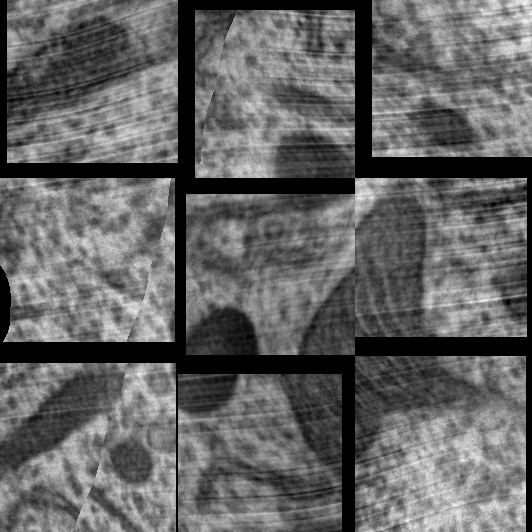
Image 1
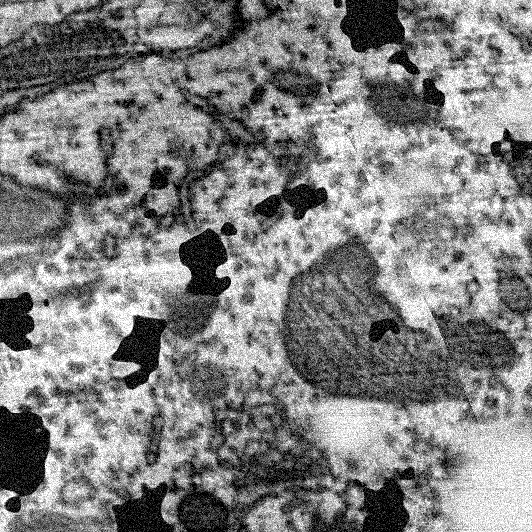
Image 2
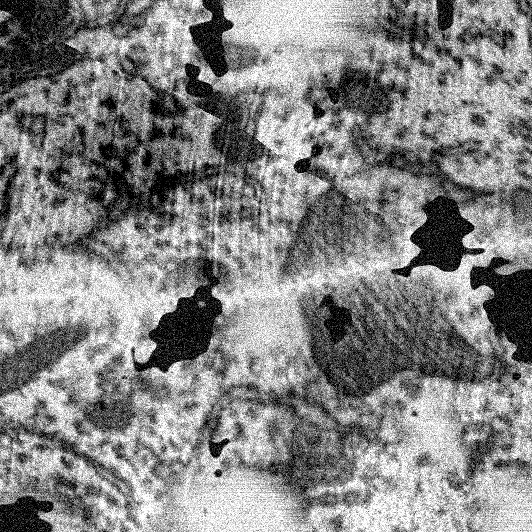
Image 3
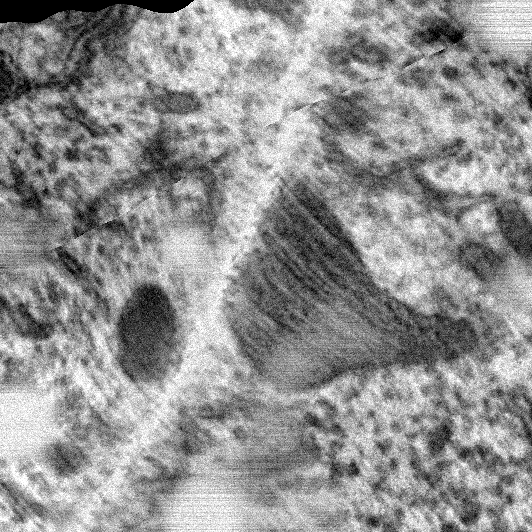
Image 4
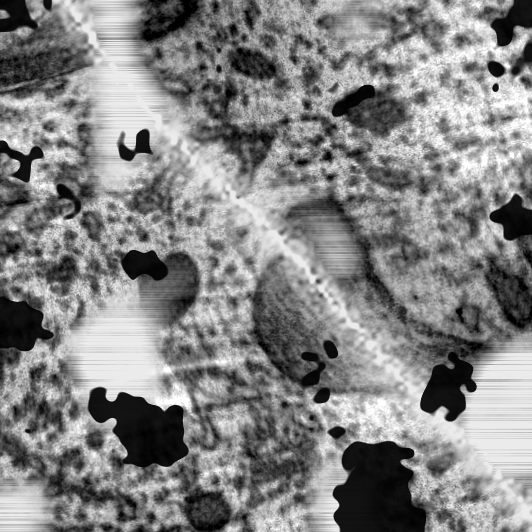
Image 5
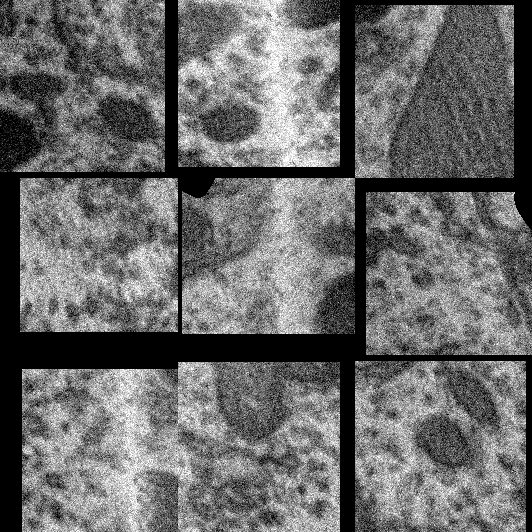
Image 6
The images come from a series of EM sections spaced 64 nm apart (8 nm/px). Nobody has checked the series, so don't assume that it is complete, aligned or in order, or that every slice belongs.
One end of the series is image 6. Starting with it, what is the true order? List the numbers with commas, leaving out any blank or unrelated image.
6, 1, 3, 4, 5, 2

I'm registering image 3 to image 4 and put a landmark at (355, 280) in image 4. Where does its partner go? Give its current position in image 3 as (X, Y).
(419, 293)

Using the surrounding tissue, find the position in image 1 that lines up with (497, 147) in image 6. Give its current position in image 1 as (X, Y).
(397, 331)

